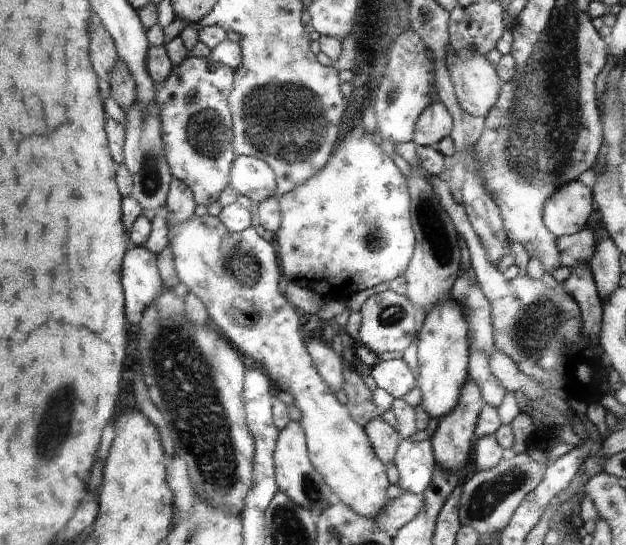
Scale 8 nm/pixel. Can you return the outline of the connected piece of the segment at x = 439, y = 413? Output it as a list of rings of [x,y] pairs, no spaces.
[[[450,299],[449,302],[439,302],[421,317],[421,330],[416,342],[418,367],[421,370],[420,403],[429,412],[434,426],[437,420],[456,408],[467,380],[471,380],[468,322],[454,299]]]

